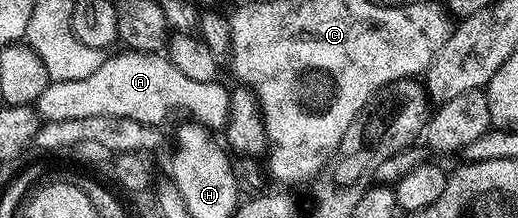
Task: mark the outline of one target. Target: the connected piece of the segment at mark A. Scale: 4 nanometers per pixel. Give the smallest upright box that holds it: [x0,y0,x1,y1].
[35,51,229,131]

